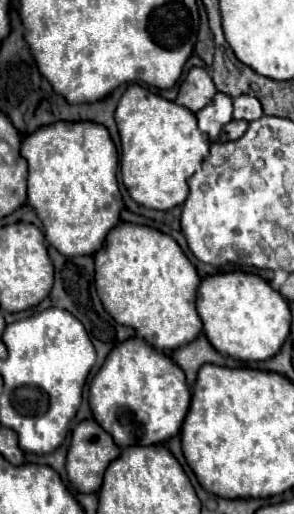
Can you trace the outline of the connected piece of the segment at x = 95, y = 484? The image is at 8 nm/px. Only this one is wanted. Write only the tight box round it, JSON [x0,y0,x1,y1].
[67,420,121,494]

